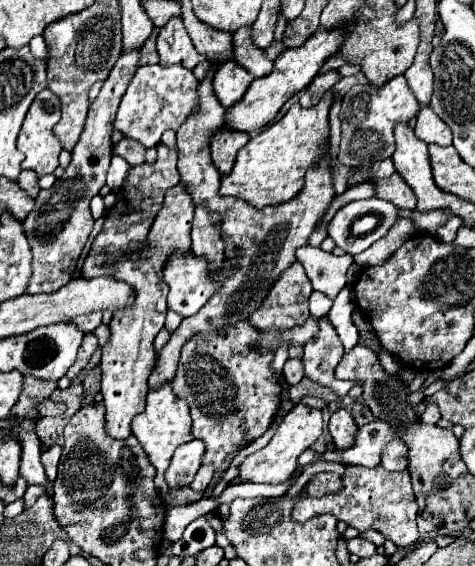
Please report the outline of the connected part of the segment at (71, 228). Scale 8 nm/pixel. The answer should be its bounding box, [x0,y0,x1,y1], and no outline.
[25,48,141,294]

